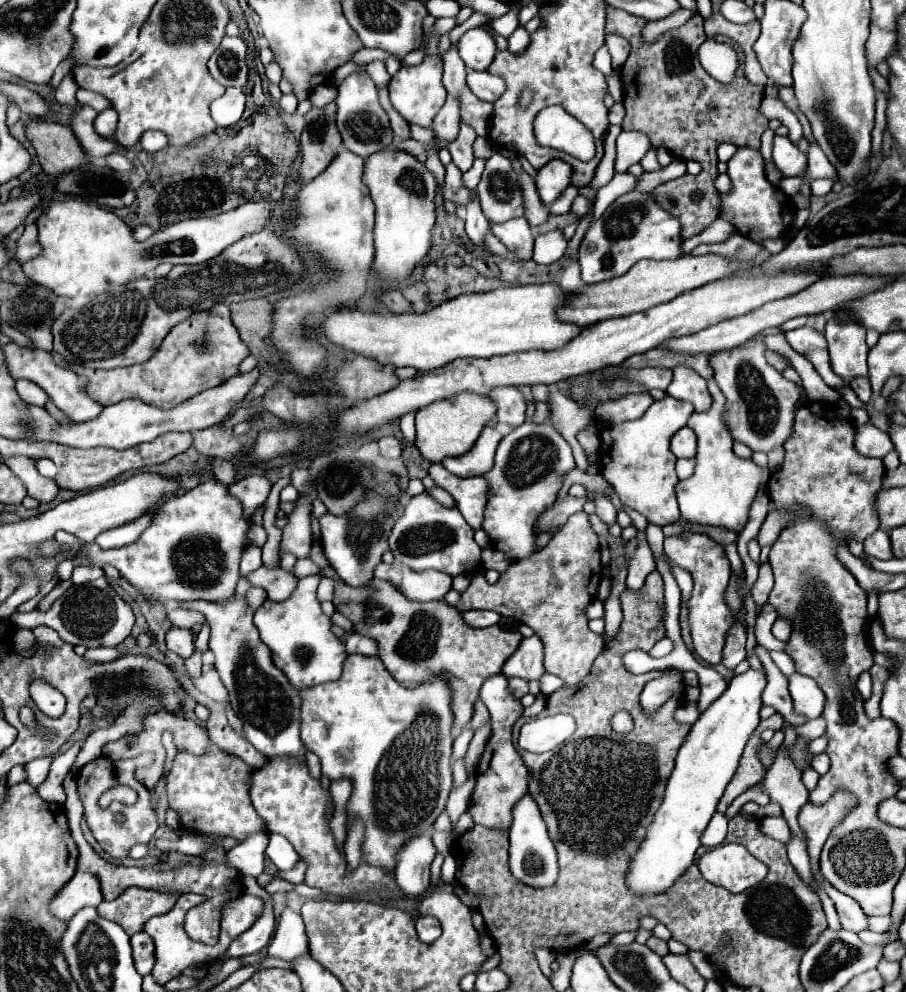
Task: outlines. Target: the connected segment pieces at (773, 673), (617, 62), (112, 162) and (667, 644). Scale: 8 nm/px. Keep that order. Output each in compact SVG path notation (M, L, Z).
M757 645L757 657L761 659L761 663L765 665L765 675L767 675L767 687L761 695L761 701L763 705L771 705L777 713L781 713L785 717L787 723L791 725L799 725L799 723L805 723L807 719L799 719L795 713L793 713L793 707L791 707L791 695L787 691L787 677L773 665L771 657L769 657L769 651L761 645Z
M607 35L605 45L613 57L613 69L621 69L629 57L629 51L631 51L629 43L625 39L621 39L619 35Z
M111 153L111 155L107 155L107 157L105 157L105 161L107 161L107 165L109 165L111 169L123 171L123 173L129 173L129 171L133 171L133 165L131 165L131 161L129 161L125 155L121 155L121 153Z
M663 637L661 641L655 643L655 647L649 651L649 655L654 658L665 657L671 653L671 649L673 649L673 641L669 641L669 637Z

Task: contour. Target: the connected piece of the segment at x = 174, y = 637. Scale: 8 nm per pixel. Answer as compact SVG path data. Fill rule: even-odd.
M171 627L167 633L167 647L169 651L177 653L181 659L187 659L195 653L195 645L193 645L193 633L189 629L179 629L179 627Z

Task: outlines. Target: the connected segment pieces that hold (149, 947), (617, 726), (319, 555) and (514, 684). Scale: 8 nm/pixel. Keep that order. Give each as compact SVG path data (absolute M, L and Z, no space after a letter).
M135 933L131 937L131 947L133 947L133 961L135 967L141 975L147 975L153 971L155 965L155 945L153 939L147 933Z
M619 711L619 713L615 713L615 717L611 719L611 727L613 727L615 733L625 735L625 733L629 733L629 731L633 729L633 719L631 719L631 715L629 715L627 711Z
M319 539L313 541L313 547L311 547L311 555L309 555L309 559L311 559L313 563L317 563L321 569L329 567L329 565L327 565L327 559L325 559L325 555L323 555L323 549L321 549Z
M509 679L509 687L517 699L521 699L523 695L529 693L529 683L523 679Z

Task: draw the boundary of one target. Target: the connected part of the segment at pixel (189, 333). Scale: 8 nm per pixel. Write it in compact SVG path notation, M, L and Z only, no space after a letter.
M217 303L209 311L197 311L195 315L187 317L183 323L175 325L173 331L163 339L159 351L155 351L153 359L143 365L129 365L119 369L87 369L87 367L73 367L77 373L87 375L89 385L87 391L95 395L95 399L103 401L105 405L119 403L123 399L141 399L149 405L171 409L199 391L217 387L233 377L239 369L239 363L249 355L247 345L241 341L233 321L229 307Z

